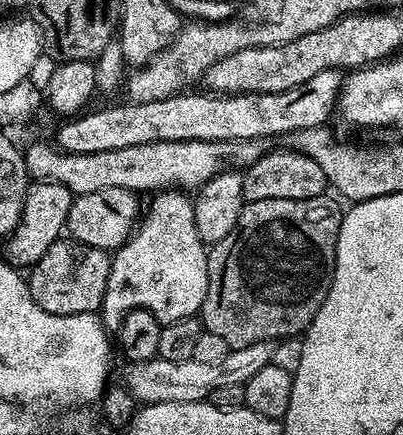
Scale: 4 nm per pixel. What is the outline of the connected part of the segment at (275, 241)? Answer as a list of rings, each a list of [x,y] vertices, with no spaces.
[[[314,194],[311,196],[280,196],[279,198],[267,198],[266,200],[251,200],[242,208],[237,224],[227,234],[224,243],[229,247],[229,253],[222,260],[216,258],[209,262],[209,285],[207,286],[207,298],[203,302],[199,319],[204,331],[219,334],[233,348],[246,348],[248,344],[259,344],[268,341],[268,336],[293,336],[304,333],[313,320],[313,315],[319,310],[319,306],[325,300],[326,294],[333,281],[333,267],[337,257],[337,239],[341,229],[341,217],[343,208],[340,208],[333,200],[328,200],[328,195]]]

